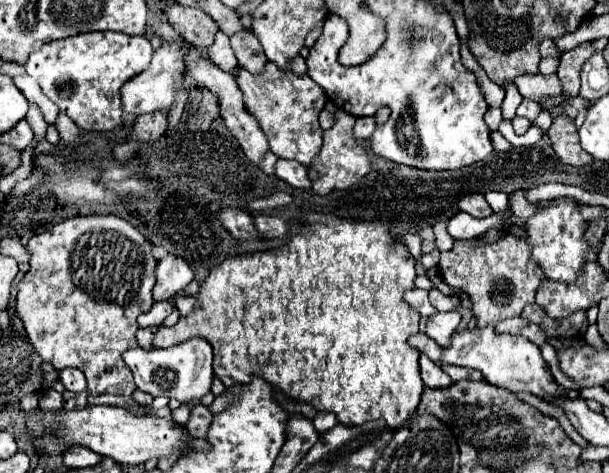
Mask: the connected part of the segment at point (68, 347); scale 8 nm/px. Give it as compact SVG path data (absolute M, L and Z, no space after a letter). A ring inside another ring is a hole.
M90 215L90 217L72 217L72 219L66 219L58 225L54 225L50 231L44 231L44 233L38 233L34 235L26 249L30 251L30 271L24 275L24 279L20 281L18 285L18 297L16 297L16 311L20 315L20 319L24 321L24 329L28 333L28 339L30 343L34 345L36 353L44 359L44 361L50 361L58 371L62 371L64 367L76 367L80 369L84 375L86 375L86 381L88 381L88 391L92 393L88 397L88 405L94 407L94 405L118 405L118 407L136 407L136 403L132 401L132 391L136 389L134 385L134 379L130 375L130 369L126 367L126 363L122 361L122 353L136 343L136 331L138 331L138 315L150 311L152 307L152 287L156 283L156 259L152 255L152 243L136 229L132 227L128 221L120 219L120 217L114 217L114 215Z

